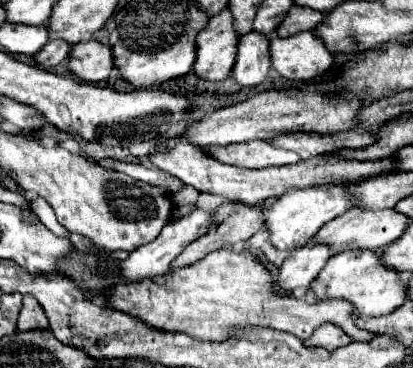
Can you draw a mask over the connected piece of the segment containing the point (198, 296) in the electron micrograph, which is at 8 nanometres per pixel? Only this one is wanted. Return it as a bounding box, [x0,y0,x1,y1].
[110,248,374,340]

